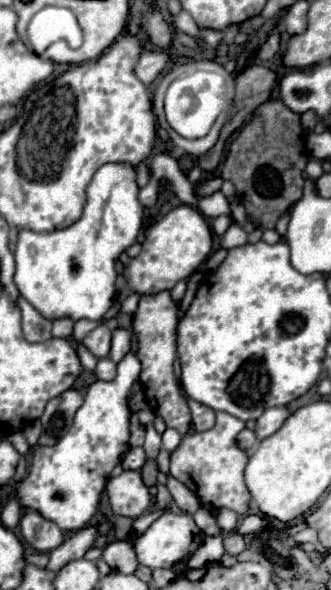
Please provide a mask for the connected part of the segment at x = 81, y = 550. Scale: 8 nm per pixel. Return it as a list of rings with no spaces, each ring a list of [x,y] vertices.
[[[88,526],[84,530],[74,532],[64,544],[60,544],[56,550],[50,552],[50,562],[48,562],[48,570],[50,572],[58,572],[64,564],[82,558],[88,550],[94,548],[94,542],[98,538],[98,528],[96,526]]]

